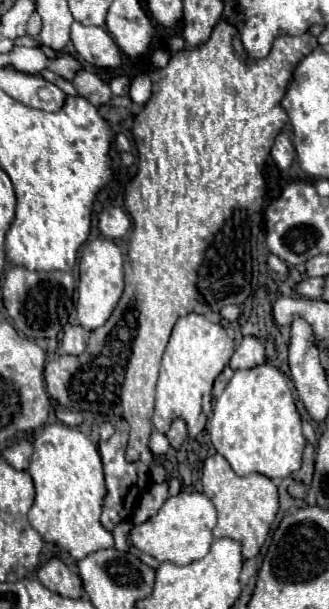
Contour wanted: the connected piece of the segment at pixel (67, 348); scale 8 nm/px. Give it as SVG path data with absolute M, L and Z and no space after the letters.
M80 324L66 326L64 336L62 336L62 352L64 354L82 354L86 350L88 336L90 336L90 332L86 328L82 328Z

